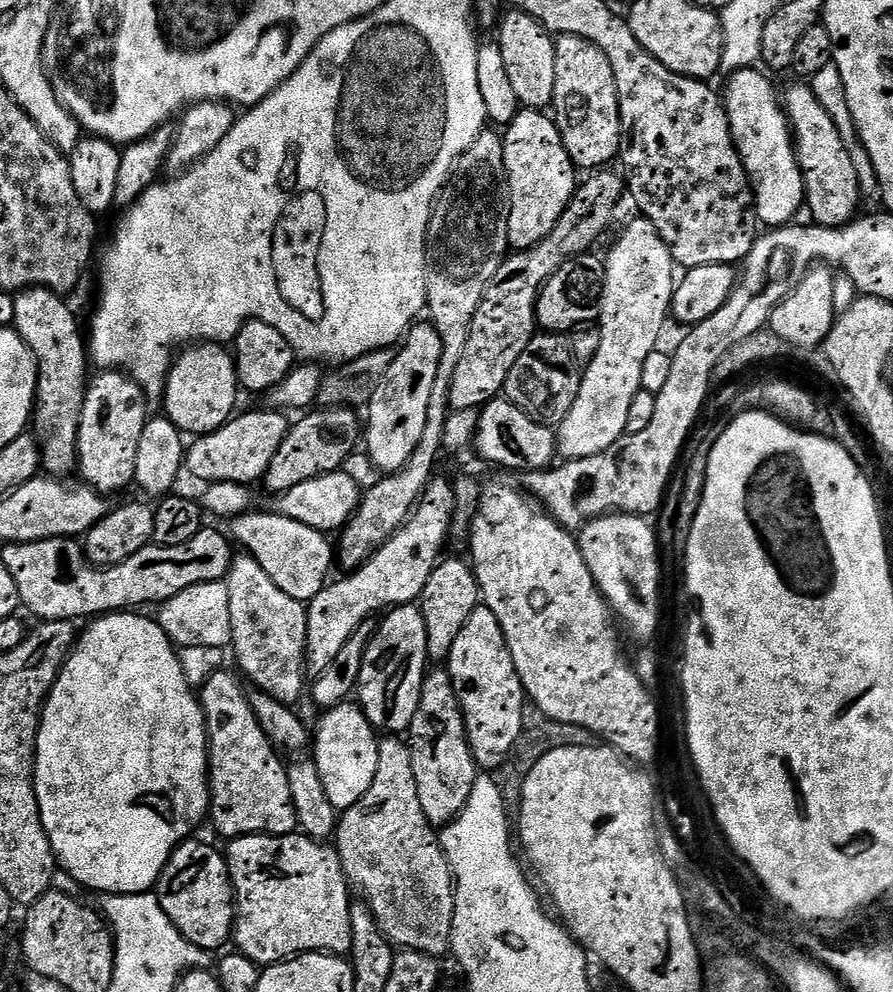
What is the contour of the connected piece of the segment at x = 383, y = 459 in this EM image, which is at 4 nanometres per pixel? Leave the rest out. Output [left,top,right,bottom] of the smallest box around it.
[366,322,442,473]

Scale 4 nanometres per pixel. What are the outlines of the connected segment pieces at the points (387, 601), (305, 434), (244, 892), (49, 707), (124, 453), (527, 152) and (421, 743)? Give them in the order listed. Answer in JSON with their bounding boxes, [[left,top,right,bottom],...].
[[304,479,456,677],[262,408,362,494],[226,834,353,966],[36,610,212,896],[76,370,150,494],[503,108,578,249],[406,670,478,830]]

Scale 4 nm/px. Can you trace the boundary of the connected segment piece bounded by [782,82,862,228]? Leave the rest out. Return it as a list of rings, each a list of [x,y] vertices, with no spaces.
[[[804,82],[792,84],[782,92],[782,107],[788,113],[788,123],[794,133],[796,157],[800,162],[800,169],[804,175],[804,195],[806,197],[806,212],[811,219],[822,228],[843,228],[857,219],[861,211],[862,195],[859,188],[858,172],[854,170],[853,159],[838,134],[834,119],[826,112],[826,107],[815,97],[814,90]]]

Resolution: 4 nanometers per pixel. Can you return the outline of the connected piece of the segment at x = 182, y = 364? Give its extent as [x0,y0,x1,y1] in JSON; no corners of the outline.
[162,343,238,437]

